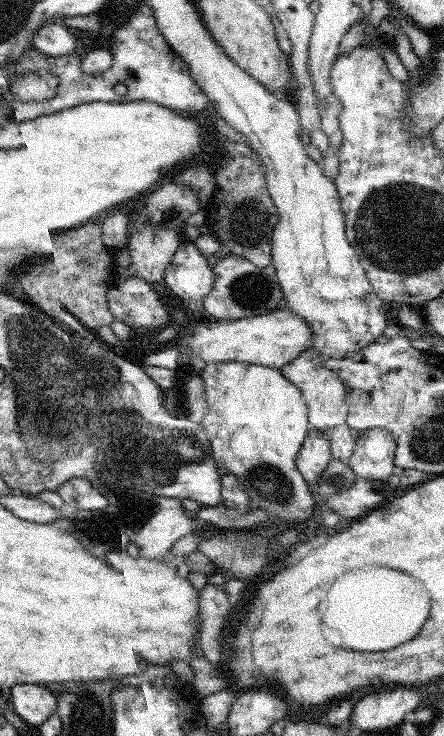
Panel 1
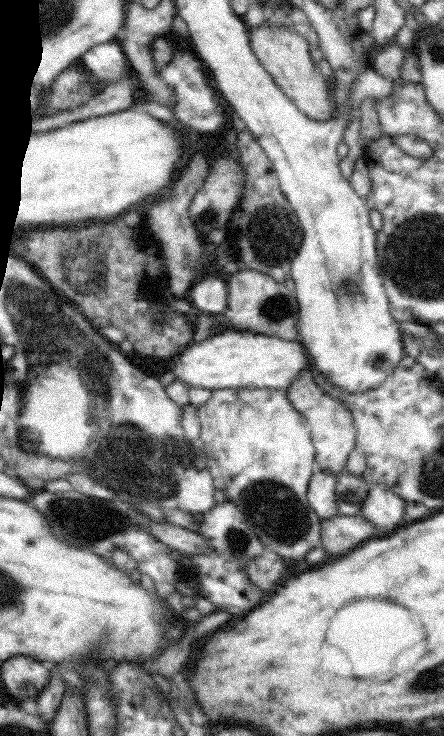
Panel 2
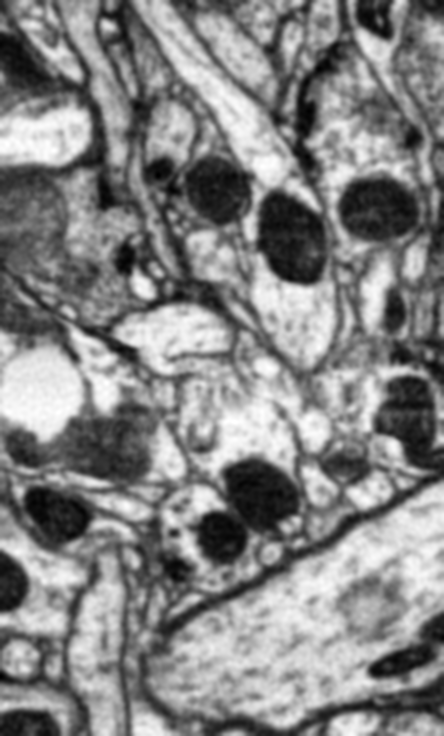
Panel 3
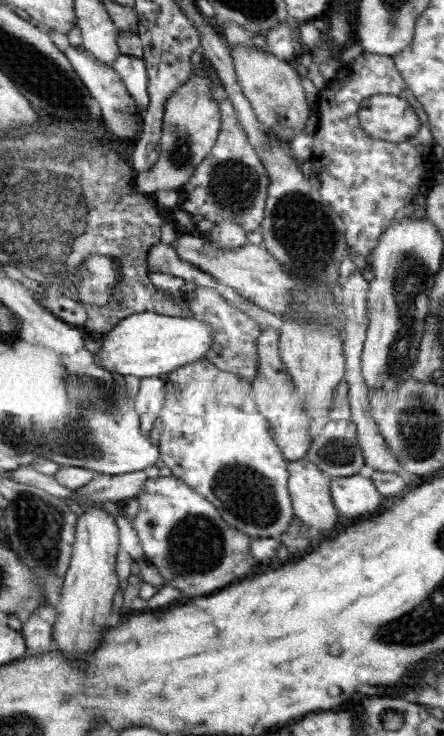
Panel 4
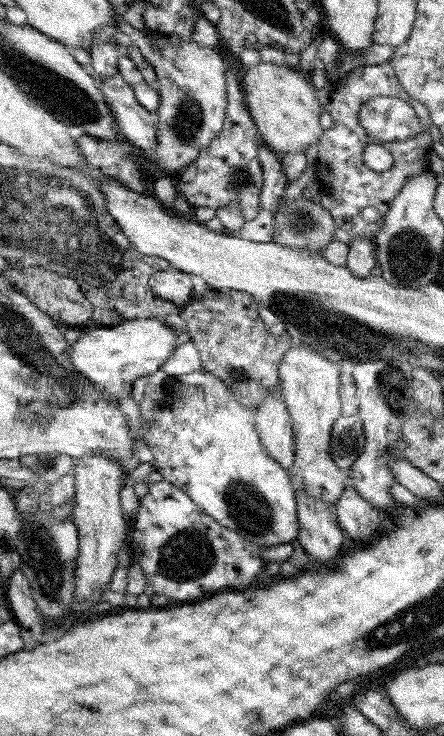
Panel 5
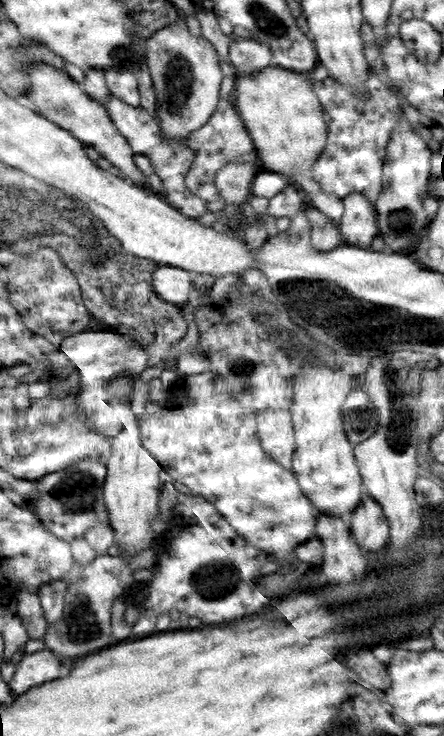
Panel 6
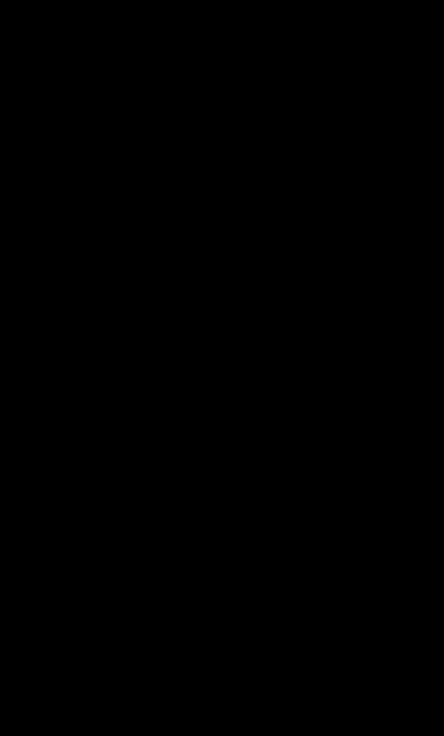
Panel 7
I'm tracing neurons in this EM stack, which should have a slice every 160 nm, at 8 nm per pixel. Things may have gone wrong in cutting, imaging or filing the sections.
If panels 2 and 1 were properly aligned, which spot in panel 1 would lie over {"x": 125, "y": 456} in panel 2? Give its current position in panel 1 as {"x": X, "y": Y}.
{"x": 114, "y": 445}

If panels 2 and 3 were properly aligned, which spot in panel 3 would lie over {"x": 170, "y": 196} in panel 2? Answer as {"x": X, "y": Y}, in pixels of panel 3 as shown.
{"x": 113, "y": 167}

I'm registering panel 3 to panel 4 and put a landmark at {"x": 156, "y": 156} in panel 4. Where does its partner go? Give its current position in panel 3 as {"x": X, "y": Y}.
{"x": 142, "y": 150}

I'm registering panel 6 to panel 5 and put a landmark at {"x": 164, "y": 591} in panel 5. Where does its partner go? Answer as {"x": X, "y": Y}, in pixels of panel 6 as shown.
{"x": 199, "y": 609}

